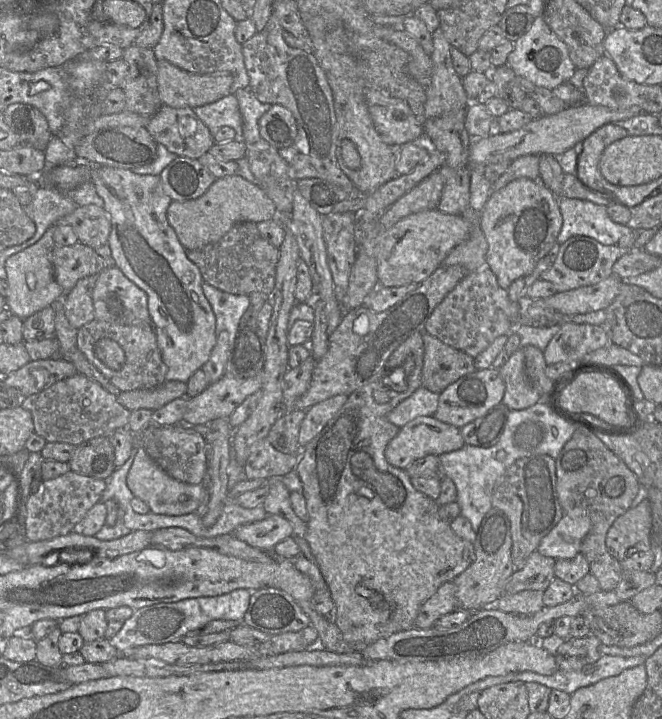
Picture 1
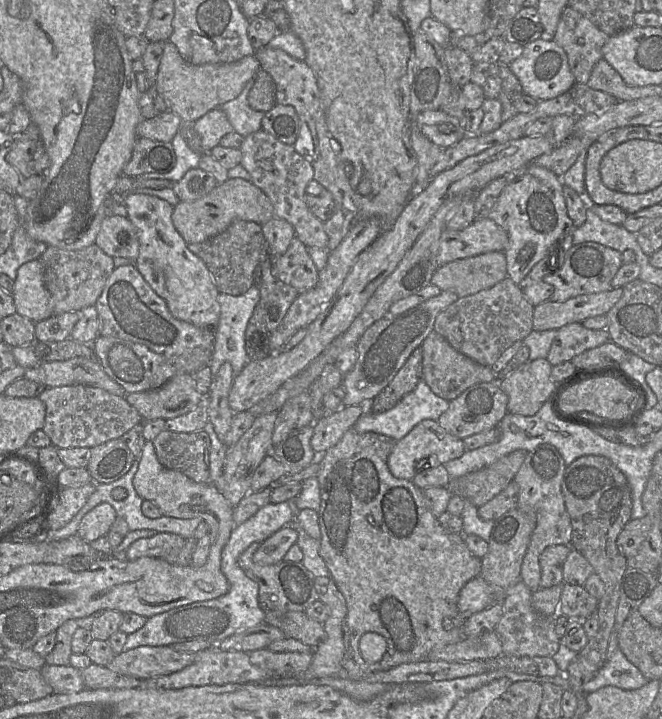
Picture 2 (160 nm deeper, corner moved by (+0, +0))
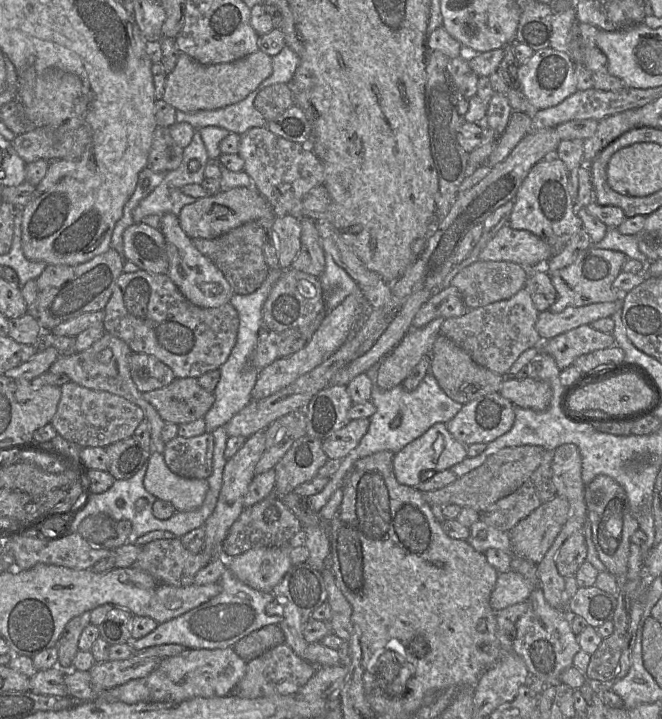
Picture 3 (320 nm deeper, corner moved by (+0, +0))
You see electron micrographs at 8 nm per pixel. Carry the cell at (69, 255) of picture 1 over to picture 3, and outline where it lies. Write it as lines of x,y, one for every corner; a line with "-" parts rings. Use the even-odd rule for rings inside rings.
110,248
105,253
78,265
46,265
41,275
34,280
36,299
28,306
27,313
38,322
43,331
51,331
57,325
82,314
104,310
118,277
123,273
123,263
124,258
117,251

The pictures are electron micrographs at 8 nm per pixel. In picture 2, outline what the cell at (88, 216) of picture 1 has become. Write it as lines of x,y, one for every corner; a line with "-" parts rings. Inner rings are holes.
107,215
102,221
95,245
108,256
127,258
134,263
140,244
137,230
127,217

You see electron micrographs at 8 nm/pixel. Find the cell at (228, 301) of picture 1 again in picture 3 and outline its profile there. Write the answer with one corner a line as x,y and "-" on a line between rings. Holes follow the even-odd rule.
276,267
270,269
266,279
261,286
249,295
234,294
230,303
238,312
239,329
236,344
233,347
228,359
219,368
220,379
213,391
215,401
212,407
204,416
206,423
206,432
212,433
220,426
225,426
234,415
245,408
252,399
252,390
255,386
259,370
250,365
251,355
261,338
263,327
262,308
273,287
273,285
282,276
284,269

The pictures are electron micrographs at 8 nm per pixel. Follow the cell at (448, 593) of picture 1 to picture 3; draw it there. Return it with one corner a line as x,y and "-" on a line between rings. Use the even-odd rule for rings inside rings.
512,570
500,573
490,597
490,605
497,612
527,602
534,588
534,585
519,573

